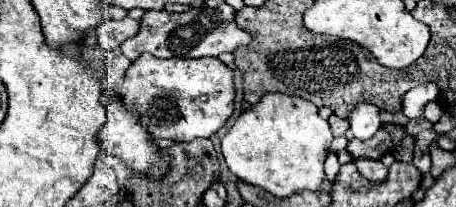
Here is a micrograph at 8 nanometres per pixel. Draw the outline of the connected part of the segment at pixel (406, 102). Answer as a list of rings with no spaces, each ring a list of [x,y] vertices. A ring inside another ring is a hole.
[[[435,83],[413,87],[401,97],[401,113],[407,119],[423,119],[423,105],[431,103],[437,95],[439,95],[439,89]]]

